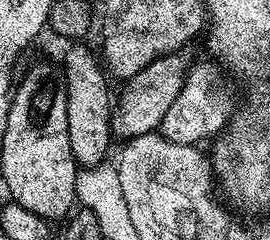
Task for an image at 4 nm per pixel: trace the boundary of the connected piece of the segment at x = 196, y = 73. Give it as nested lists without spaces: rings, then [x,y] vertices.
[[[207,59],[201,65],[193,64],[184,77],[182,89],[166,115],[162,115],[162,123],[158,130],[161,137],[170,139],[170,143],[199,146],[200,141],[215,138],[224,132],[234,116],[232,97],[226,90],[220,89],[220,73],[222,69],[215,60]]]

